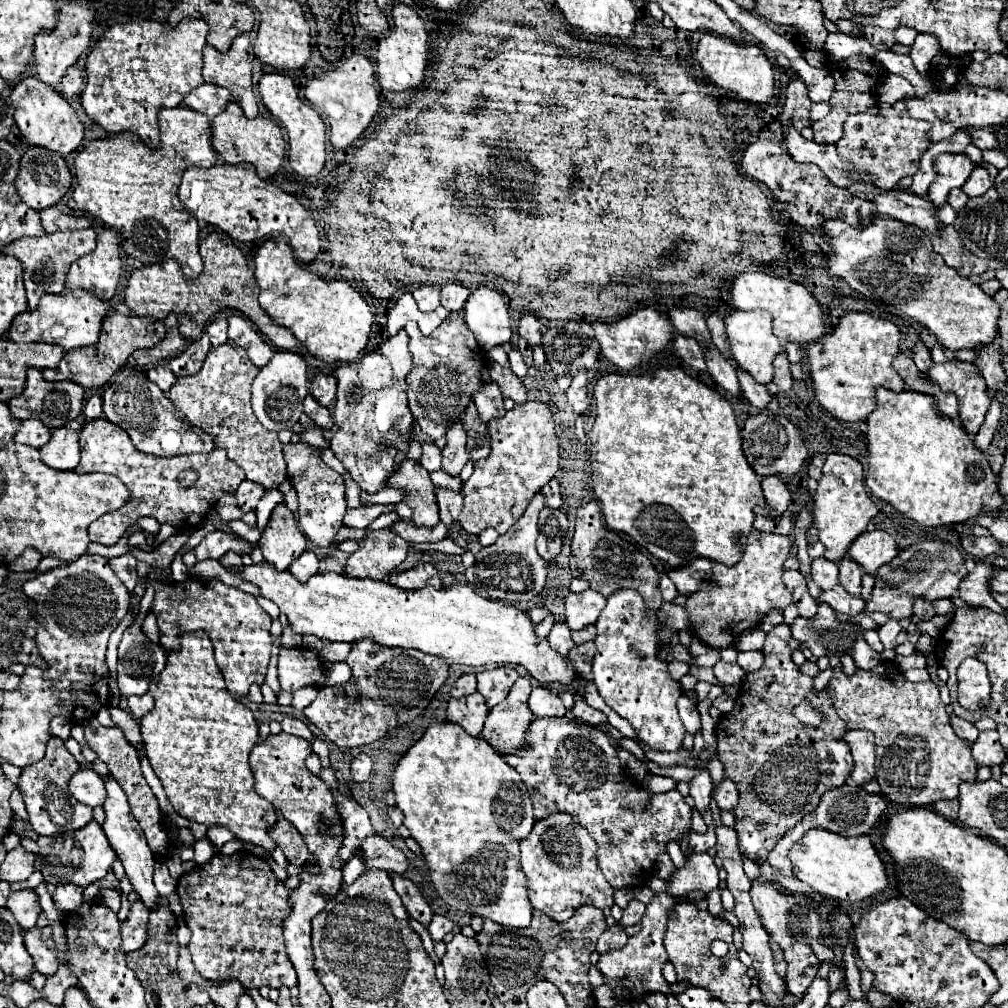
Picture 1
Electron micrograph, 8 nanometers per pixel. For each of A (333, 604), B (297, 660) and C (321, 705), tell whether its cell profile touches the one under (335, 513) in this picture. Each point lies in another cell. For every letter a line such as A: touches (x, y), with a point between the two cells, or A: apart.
A: apart
B: apart
C: apart

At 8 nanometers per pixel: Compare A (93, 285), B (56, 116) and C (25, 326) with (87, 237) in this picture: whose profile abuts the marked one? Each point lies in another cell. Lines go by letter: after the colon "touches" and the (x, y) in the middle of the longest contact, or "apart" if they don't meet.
A: touches (78, 259)
B: apart
C: touches (46, 294)

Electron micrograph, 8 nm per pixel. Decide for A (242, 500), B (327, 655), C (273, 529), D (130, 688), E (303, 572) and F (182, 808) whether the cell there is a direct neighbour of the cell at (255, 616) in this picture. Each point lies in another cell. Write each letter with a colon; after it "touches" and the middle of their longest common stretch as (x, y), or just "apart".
A: apart
B: apart
C: apart
D: touches (162, 648)
E: apart
F: touches (214, 657)

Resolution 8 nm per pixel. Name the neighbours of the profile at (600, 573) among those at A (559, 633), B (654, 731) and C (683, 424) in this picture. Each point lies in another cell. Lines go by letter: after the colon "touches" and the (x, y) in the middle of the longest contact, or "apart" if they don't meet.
A: apart
B: touches (639, 593)
C: touches (603, 518)

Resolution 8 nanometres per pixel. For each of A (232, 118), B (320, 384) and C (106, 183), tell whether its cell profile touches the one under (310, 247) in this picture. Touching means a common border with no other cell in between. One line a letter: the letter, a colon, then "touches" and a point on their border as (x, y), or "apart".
A: touches (245, 162)
B: apart
C: touches (180, 183)

